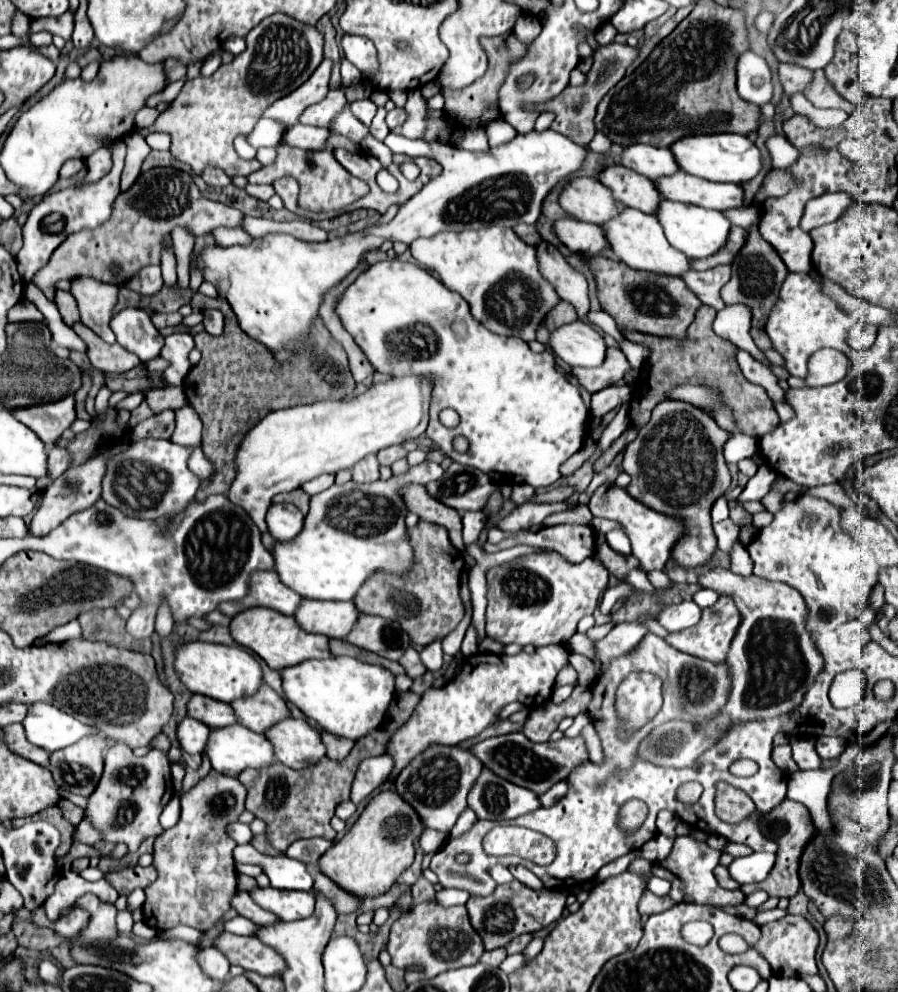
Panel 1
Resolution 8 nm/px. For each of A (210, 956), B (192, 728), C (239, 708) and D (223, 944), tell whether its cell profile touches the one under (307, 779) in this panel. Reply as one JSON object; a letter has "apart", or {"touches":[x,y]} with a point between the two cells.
{"A":"apart","B":"apart","C":"apart","D":"apart"}

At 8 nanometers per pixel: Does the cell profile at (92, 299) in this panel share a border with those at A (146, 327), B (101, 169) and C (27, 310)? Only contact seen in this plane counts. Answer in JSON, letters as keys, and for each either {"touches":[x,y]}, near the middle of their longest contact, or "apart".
{"A":{"touches":[111,329]},"B":"apart","C":"apart"}

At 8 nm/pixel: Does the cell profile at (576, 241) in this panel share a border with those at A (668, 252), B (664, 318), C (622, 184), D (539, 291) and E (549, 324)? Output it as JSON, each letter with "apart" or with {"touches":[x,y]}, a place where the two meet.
{"A":{"touches":[604,237]},"B":{"touches":[593,255]},"C":"apart","D":"apart","E":"apart"}

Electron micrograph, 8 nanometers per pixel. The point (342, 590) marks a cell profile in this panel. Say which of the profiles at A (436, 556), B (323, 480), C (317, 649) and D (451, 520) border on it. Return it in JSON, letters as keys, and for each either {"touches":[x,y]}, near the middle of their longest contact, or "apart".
{"A":{"touches":[390,571]},"B":{"touches":[323,490]},"C":"apart","D":{"touches":[401,494]}}

